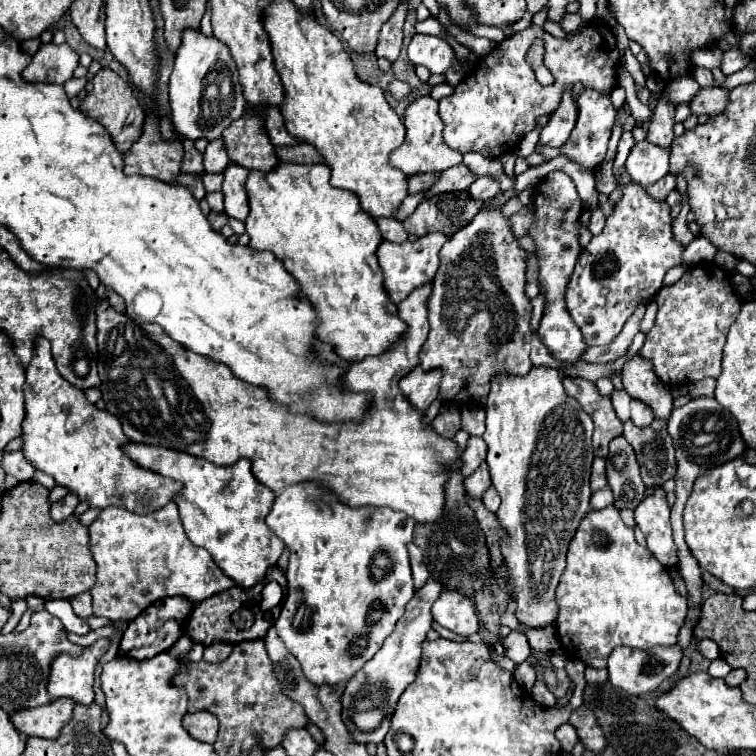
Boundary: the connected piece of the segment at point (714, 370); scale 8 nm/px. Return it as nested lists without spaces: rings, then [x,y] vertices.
[[[714,262],[690,266],[676,284],[656,294],[656,304],[658,314],[640,348],[640,356],[652,362],[660,382],[666,386],[684,386],[708,376],[718,378],[726,334],[742,306],[728,272]]]

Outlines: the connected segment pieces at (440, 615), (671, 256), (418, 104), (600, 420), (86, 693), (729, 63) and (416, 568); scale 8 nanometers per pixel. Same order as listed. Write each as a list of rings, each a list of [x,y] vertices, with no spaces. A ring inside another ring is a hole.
[[[444,590],[432,606],[432,616],[440,626],[462,636],[472,636],[480,628],[474,602],[458,590]]]
[[[630,184],[622,188],[624,188],[622,200],[616,204],[614,214],[606,220],[602,234],[594,236],[590,244],[582,250],[566,290],[568,312],[572,320],[578,324],[584,336],[584,342],[588,346],[610,344],[620,334],[620,330],[624,328],[626,320],[632,316],[636,306],[642,300],[654,296],[662,288],[664,274],[680,262],[680,256],[684,252],[684,246],[678,246],[678,242],[674,242],[674,236],[672,236],[670,206],[666,206],[666,202],[658,202],[650,198],[646,190],[638,184]]]
[[[430,96],[416,98],[404,112],[406,140],[400,148],[390,154],[390,164],[404,174],[420,174],[420,172],[444,172],[452,166],[462,164],[462,154],[446,146],[442,138],[442,120],[438,116],[438,102]]]
[[[562,378],[562,384],[566,394],[576,398],[582,410],[590,414],[590,418],[594,420],[594,436],[592,436],[594,454],[606,458],[610,440],[622,434],[622,422],[614,412],[612,400],[608,396],[600,396],[596,384],[584,378]]]
[[[100,638],[92,646],[84,648],[82,658],[70,658],[64,654],[58,656],[48,682],[50,698],[72,698],[78,704],[90,706],[90,702],[94,702],[94,672],[108,646],[110,640]]]
[[[728,52],[727,55],[723,55],[721,70],[726,75],[729,76],[739,70],[745,68],[751,61],[751,59],[742,53]],[[731,53],[731,55],[730,55]],[[733,53],[733,55],[732,55]]]
[[[408,544],[408,556],[410,556],[410,566],[412,566],[412,576],[414,576],[414,586],[416,590],[420,590],[424,586],[424,582],[428,580],[430,572],[424,564],[424,558],[422,558],[422,550],[416,546],[416,544]]]

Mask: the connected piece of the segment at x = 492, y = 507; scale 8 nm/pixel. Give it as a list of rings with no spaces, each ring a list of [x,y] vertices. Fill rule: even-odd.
[[[490,486],[490,488],[484,492],[482,502],[484,502],[484,506],[486,506],[490,512],[496,512],[496,510],[498,510],[498,506],[500,506],[500,496],[498,496],[498,492],[494,490],[494,486]]]

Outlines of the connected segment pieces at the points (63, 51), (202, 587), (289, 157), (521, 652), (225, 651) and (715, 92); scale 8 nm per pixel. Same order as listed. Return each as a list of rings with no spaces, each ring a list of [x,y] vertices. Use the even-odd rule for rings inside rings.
[[[42,44],[32,62],[24,68],[22,78],[28,82],[64,84],[78,66],[78,54],[68,44]]]
[[[174,502],[146,516],[110,506],[100,512],[88,530],[98,578],[90,590],[96,616],[106,616],[114,622],[130,622],[160,598],[186,596],[198,604],[202,598],[210,598],[210,594],[236,586],[204,548],[188,540]]]
[[[296,144],[290,148],[276,148],[276,156],[284,162],[298,162],[298,164],[322,164],[322,154],[312,144]]]
[[[512,630],[506,638],[504,638],[504,642],[502,642],[502,646],[504,646],[504,656],[506,658],[510,658],[510,660],[514,660],[514,662],[524,662],[528,656],[530,656],[530,646],[528,646],[528,640],[526,640],[526,636],[522,634],[522,632],[516,632],[516,630]]]
[[[214,642],[212,646],[208,646],[206,648],[206,652],[204,652],[204,660],[206,662],[220,662],[220,660],[224,660],[230,652],[232,652],[232,644],[228,644],[228,642]]]
[[[708,86],[708,88],[700,88],[698,94],[688,102],[688,106],[690,106],[692,114],[696,114],[696,116],[700,116],[700,114],[714,116],[724,110],[726,102],[728,102],[728,90]]]

